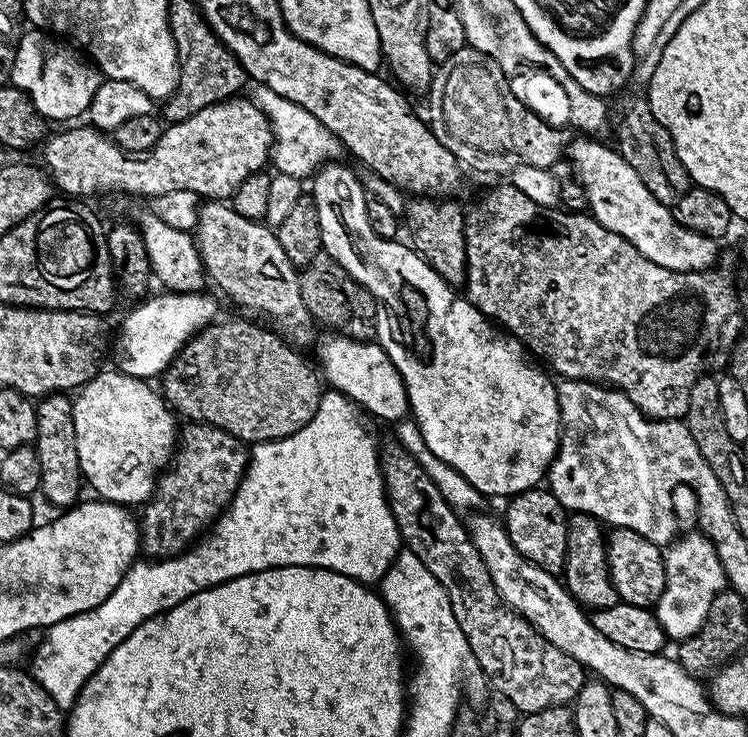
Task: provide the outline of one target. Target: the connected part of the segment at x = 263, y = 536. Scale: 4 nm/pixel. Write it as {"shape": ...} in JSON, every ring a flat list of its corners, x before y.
{"shape":[[328,390,321,395,314,418,310,418,302,430,281,440,268,440,255,445,248,458,248,469,244,471,234,498,203,539,178,556,148,558,143,561,145,564,133,564,106,602,43,629,41,636,44,637,30,665,32,677,39,682,42,690,54,698,60,709,70,710,98,666,106,662,114,646,130,638,138,625,154,618,159,612,169,612,178,606,178,602,202,590,230,582,239,576,271,568,306,566,325,568,369,586,379,582,390,570,396,555,402,551,402,541,394,514,388,505,388,493,384,491,378,444,376,448,359,415,361,413,347,396]]}

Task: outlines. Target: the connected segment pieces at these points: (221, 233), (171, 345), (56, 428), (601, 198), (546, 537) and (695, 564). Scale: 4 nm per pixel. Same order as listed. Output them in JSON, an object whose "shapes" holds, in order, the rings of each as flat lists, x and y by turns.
{"shapes":[[[204,202,194,229,195,246,200,252,203,270,233,300,260,316,269,316,280,324,279,331,300,332,310,317,302,302,297,265,286,258,275,231,260,220,251,220,235,212,228,202]],[[165,291,164,296,149,295,135,305,120,328,120,341,116,344,119,371,139,380,159,377,171,364,177,352,205,325,217,319,216,304,210,297,198,292]],[[53,394,43,397,36,404,36,438,34,441,36,457,42,470,40,492,56,510,67,510,81,499,80,463,78,462,78,446,74,434,72,418,72,400,64,394]],[[580,134,567,145,566,159,572,165,576,180,586,190,588,199,587,211,606,230,626,238,626,242,633,244,636,249,650,262,658,262,658,266,666,266,666,270,675,272,702,272,713,267,716,260,717,241,710,236,699,236,694,230,683,228,672,216,672,210,669,205,658,202,650,190,646,190,646,182,638,178,638,170,622,158,615,147,603,144,602,139,593,138,591,135]],[[537,486,519,492,507,501,508,509,502,515,504,529,510,542,531,564,553,574,563,573,564,558,568,551,569,513,560,505,558,498,547,487]],[[698,530,682,536,665,551,664,588,659,602,654,606,656,620,662,625,665,637,671,641,674,639,674,642,689,640,702,628,714,598,729,585,712,540]]]}

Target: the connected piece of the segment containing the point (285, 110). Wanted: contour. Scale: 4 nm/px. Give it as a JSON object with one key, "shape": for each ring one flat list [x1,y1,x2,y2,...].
{"shape":[[260,86,255,90,257,91,256,96,254,95,255,103,260,105,272,126,270,160,273,165,276,163,274,168,277,173,299,178,306,178,308,175,311,177,321,166,339,157,336,155,342,152,340,139,330,130,326,130,326,126,322,126,322,122,318,122,318,118,310,114,310,110,274,94,274,90,269,88]]}

